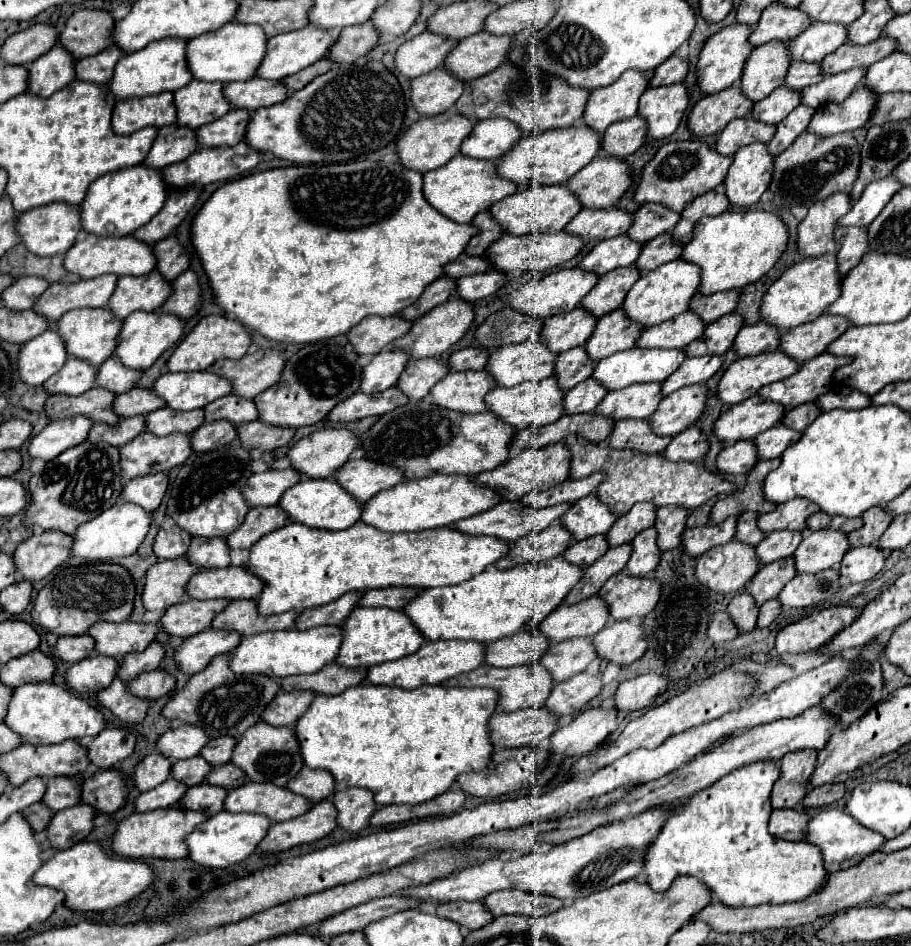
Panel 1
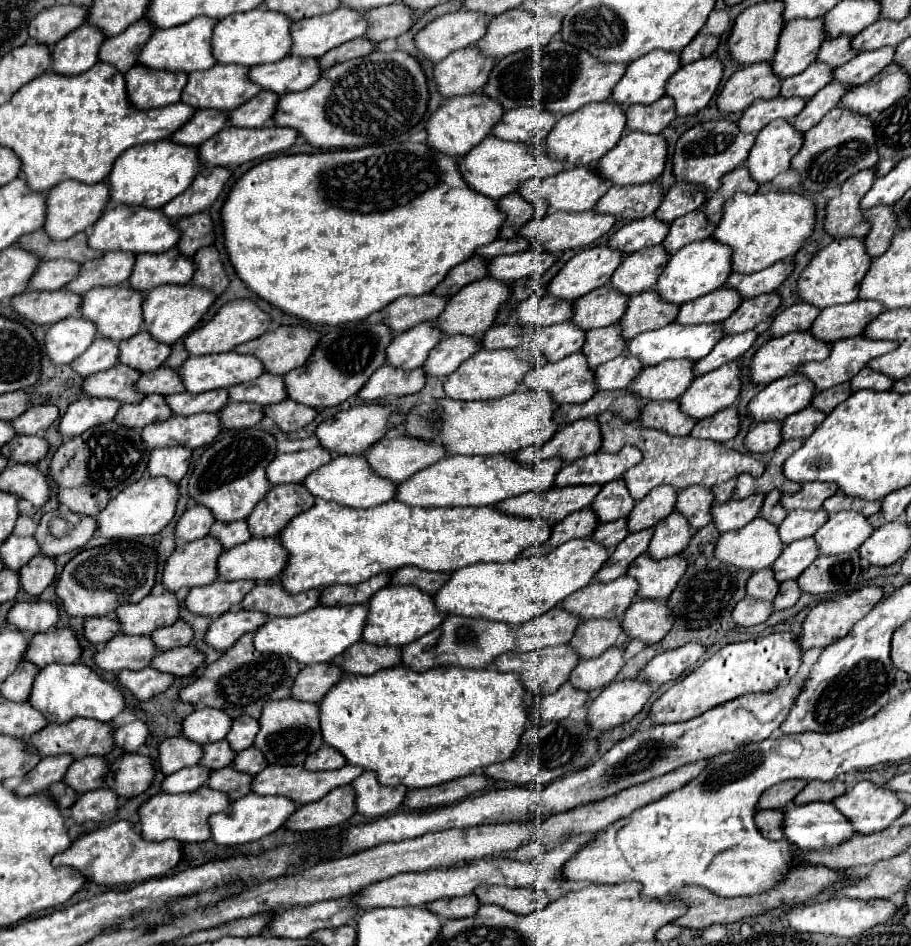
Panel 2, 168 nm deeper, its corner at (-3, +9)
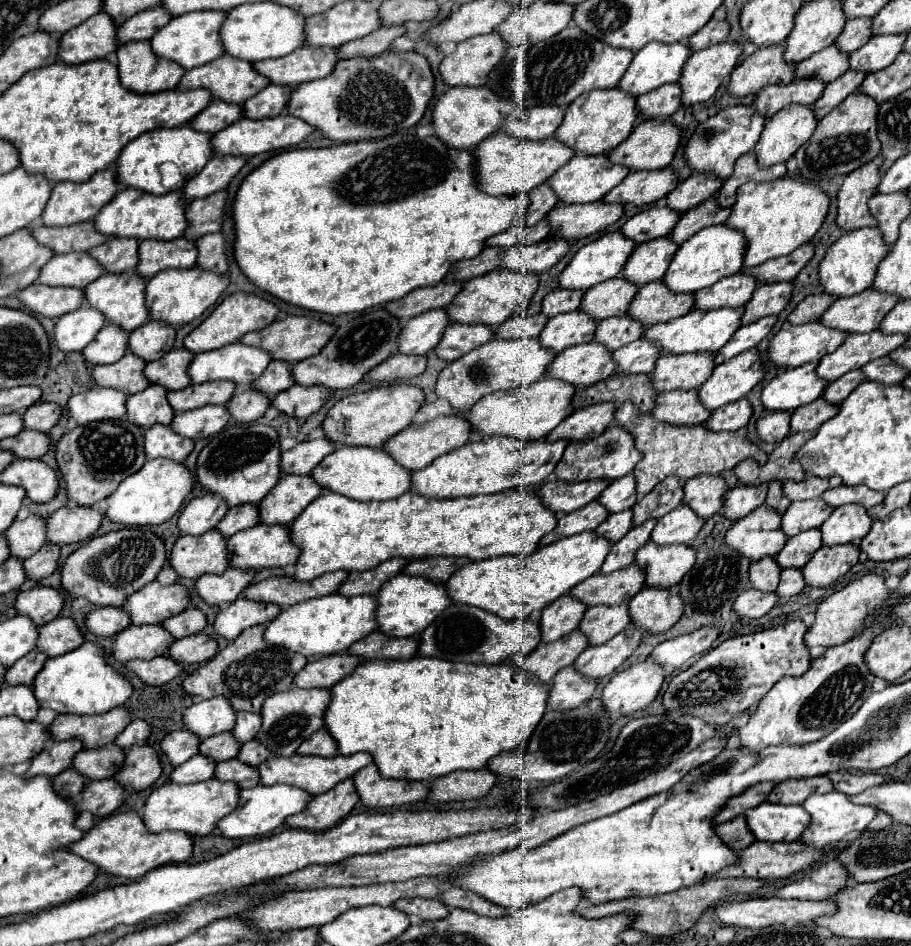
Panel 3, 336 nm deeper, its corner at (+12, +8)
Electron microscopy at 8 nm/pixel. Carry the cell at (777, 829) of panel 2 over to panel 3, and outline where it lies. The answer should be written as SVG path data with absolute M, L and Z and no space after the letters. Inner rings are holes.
M740 815L740 817L736 817L728 823L722 823L714 829L716 829L716 835L722 839L722 843L726 843L734 851L740 851L740 849L744 849L756 841L754 835L746 827L748 825L744 823L744 817Z

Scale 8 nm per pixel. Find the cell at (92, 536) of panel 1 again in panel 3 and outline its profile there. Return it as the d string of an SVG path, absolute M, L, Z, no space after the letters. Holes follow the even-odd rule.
M148 459L140 471L126 477L120 487L108 497L108 509L106 517L126 525L126 527L138 527L138 525L160 525L174 517L186 497L192 493L196 485L196 479L192 471L178 461L172 459Z

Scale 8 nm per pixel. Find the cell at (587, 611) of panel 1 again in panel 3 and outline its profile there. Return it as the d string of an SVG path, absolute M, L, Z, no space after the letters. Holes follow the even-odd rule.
M628 565L608 575L598 573L578 583L572 595L584 601L584 605L588 607L628 603L646 585L644 573L646 573L644 567L638 565Z

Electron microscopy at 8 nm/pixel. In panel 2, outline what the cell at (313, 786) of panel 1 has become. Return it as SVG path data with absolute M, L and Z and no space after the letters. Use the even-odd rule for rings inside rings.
M321 746L315 754L311 754L311 758L307 758L303 766L305 770L317 772L317 770L339 770L345 764L347 764L345 758L337 750L331 750L329 746Z

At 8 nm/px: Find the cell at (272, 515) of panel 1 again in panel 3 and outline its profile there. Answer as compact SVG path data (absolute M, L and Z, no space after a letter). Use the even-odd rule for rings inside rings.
M282 475L280 483L258 505L260 521L268 525L292 525L322 491L312 475Z

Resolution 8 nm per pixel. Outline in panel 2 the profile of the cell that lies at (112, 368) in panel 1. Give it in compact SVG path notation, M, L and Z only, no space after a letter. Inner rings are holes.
M139 332L119 344L119 362L129 368L135 368L141 374L159 368L167 356L169 346L155 342L153 338L149 338L147 332Z

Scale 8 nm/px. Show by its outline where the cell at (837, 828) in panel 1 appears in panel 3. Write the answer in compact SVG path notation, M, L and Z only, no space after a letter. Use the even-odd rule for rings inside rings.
M760 803L748 809L744 817L758 841L798 841L808 827L808 813L800 805Z

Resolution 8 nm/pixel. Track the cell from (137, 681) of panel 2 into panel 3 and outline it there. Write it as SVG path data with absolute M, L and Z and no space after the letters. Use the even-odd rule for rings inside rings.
M156 657L156 659L134 659L130 663L126 663L126 667L136 673L146 685L164 685L170 679L174 679L176 675L182 673L184 665L180 665L178 661L170 659L170 657Z

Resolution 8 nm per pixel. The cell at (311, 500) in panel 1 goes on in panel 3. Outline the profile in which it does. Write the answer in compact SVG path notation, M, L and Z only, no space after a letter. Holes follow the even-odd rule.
M342 445L312 471L312 477L328 491L346 495L356 501L384 501L406 493L412 485L412 471L402 467L384 449Z

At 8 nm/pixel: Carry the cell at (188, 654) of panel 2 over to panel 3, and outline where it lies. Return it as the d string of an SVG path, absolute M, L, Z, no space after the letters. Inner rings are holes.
M196 633L176 639L168 651L168 657L174 657L178 663L192 665L192 663L204 663L212 659L216 653L218 653L216 639L208 637L206 633Z

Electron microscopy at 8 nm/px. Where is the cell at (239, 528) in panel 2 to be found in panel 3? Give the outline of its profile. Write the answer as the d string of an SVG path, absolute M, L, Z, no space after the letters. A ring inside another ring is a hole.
M244 503L244 505L232 507L232 509L228 511L228 515L218 523L216 529L218 529L224 537L230 537L230 535L236 533L236 531L242 531L242 529L248 529L248 527L258 525L258 521L260 521L258 505L254 505L254 503Z

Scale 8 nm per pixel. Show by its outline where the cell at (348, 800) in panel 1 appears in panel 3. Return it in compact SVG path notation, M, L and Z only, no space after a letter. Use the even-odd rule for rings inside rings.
M370 763L354 775L356 789L364 805L388 809L400 807L404 803L416 803L428 797L430 783L422 781L404 781L404 779L386 779L378 773L378 767Z

